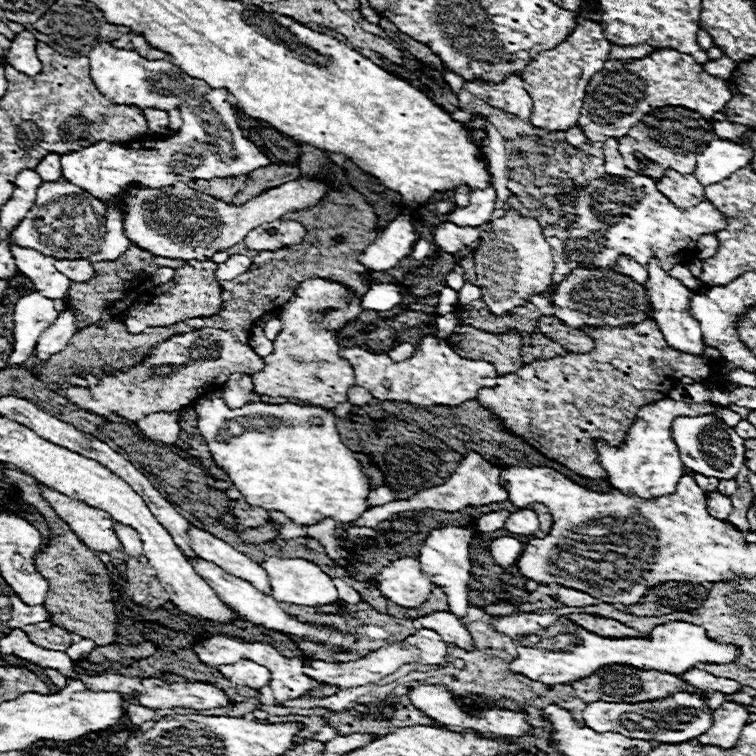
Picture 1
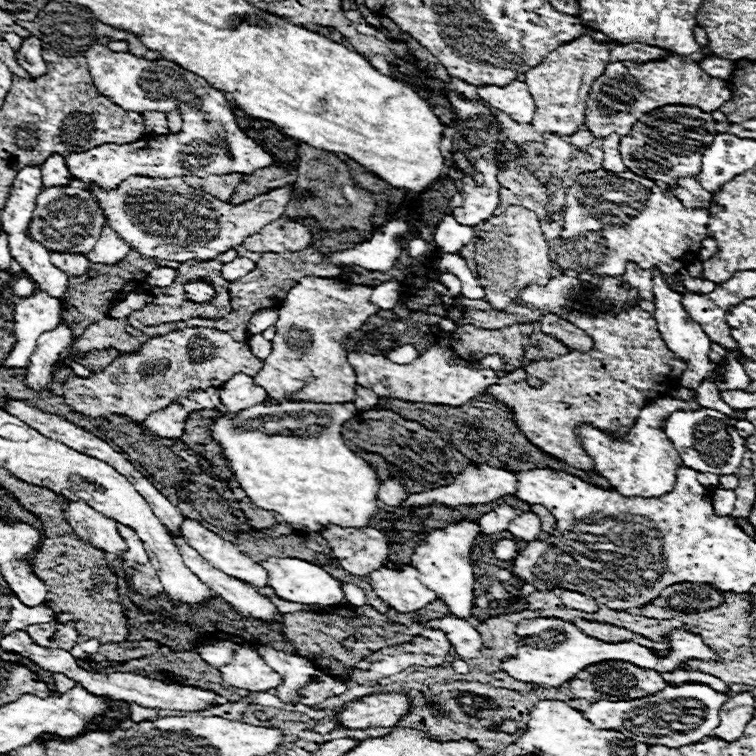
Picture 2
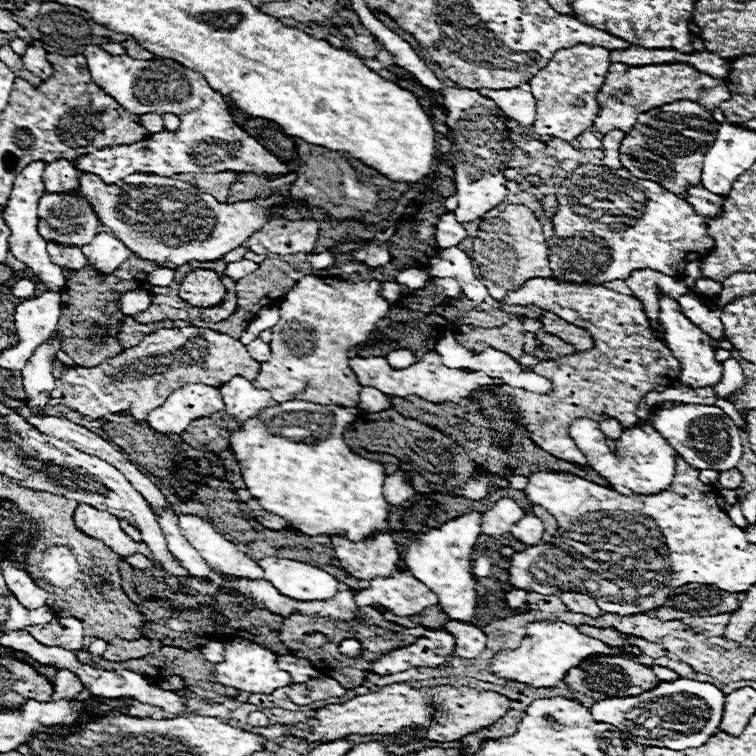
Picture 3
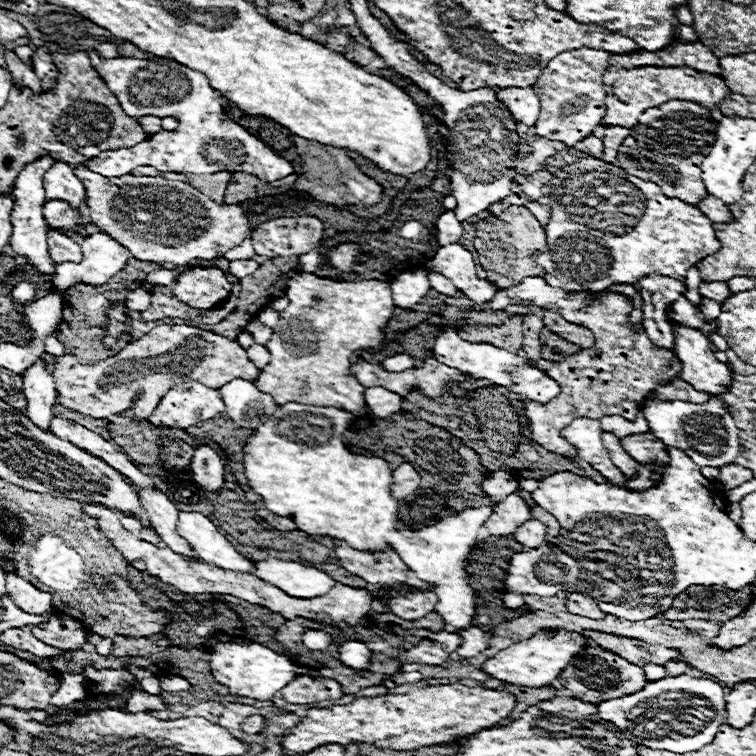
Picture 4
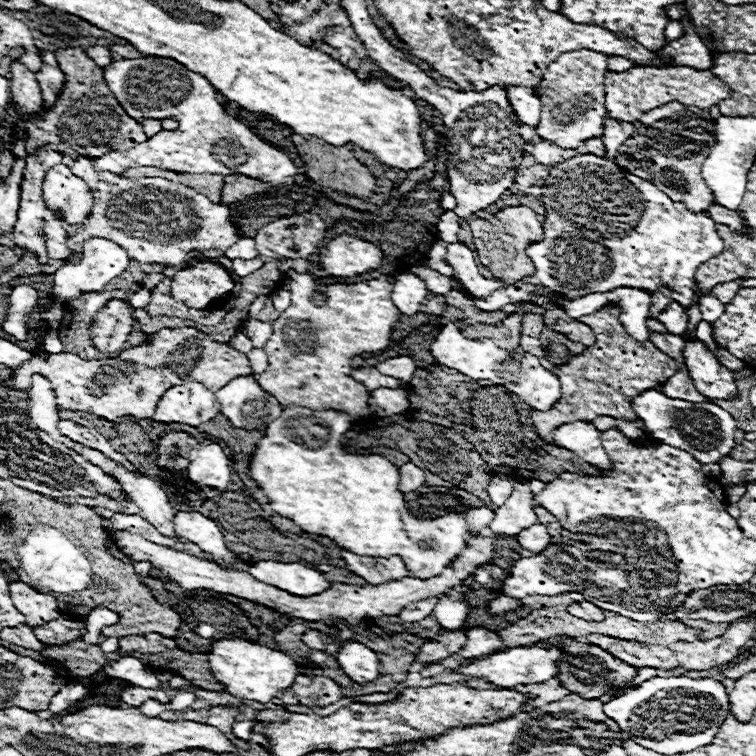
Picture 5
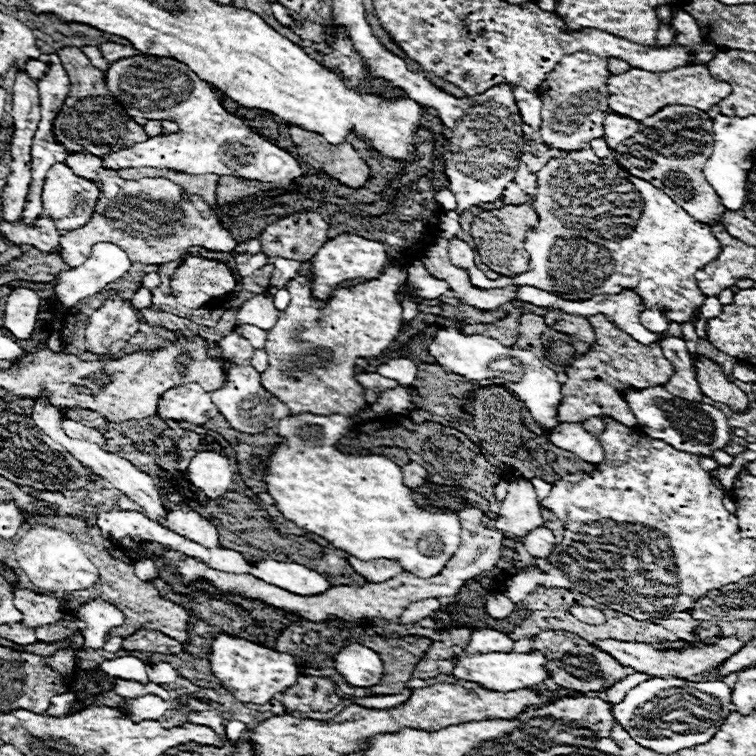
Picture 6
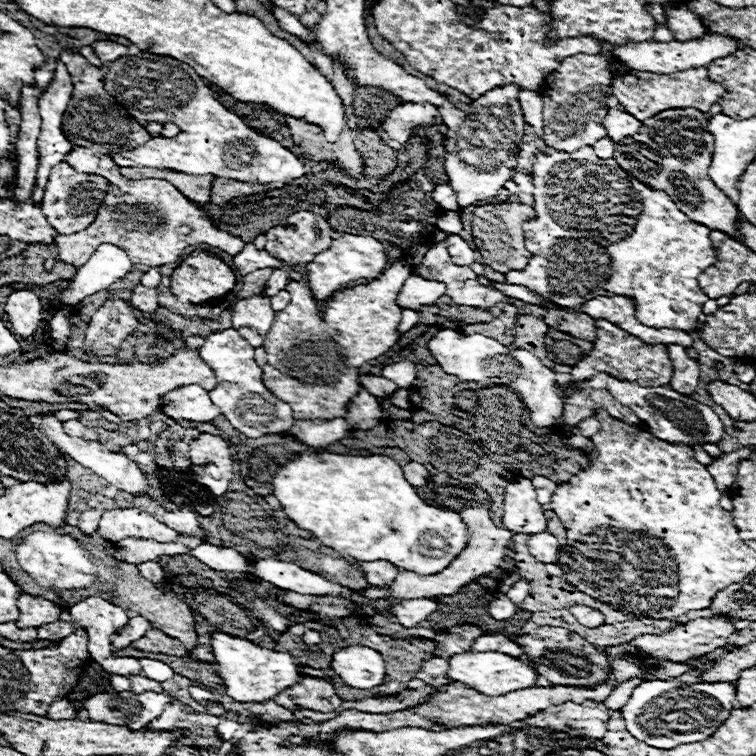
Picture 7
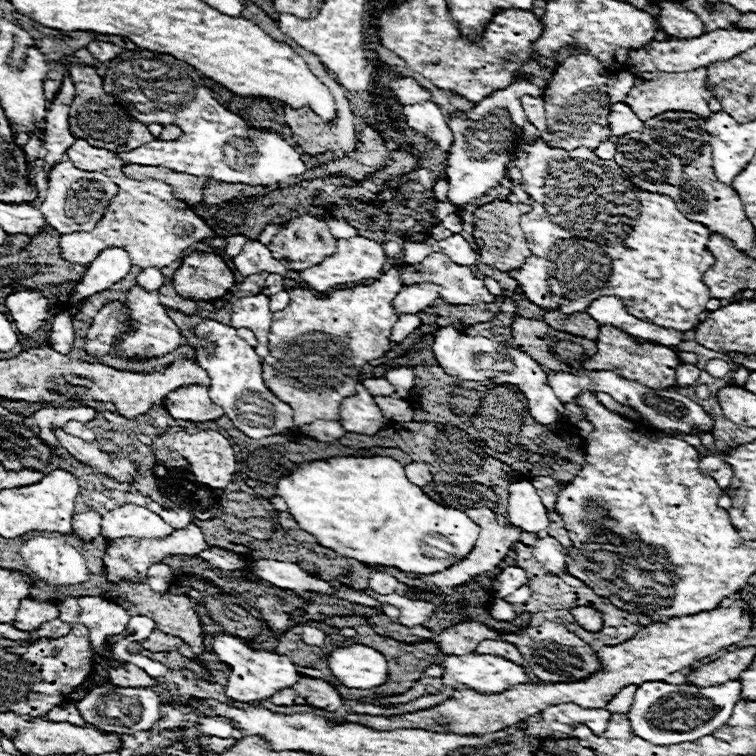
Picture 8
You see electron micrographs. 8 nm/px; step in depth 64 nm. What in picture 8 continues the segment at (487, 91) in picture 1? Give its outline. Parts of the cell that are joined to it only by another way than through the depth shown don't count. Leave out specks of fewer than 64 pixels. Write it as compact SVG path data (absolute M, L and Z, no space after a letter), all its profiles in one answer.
M524 96L522 98L522 108L528 116L528 122L532 126L538 128L538 132L546 132L548 130L548 122L546 122L546 110L544 110L544 100L542 98L532 98L532 96Z

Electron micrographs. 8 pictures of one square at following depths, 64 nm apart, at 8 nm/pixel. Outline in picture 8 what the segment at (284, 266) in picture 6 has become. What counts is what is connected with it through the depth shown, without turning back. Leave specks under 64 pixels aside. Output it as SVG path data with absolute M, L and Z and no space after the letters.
M270 274L270 276L266 278L266 284L264 284L264 288L262 288L262 294L274 296L274 294L278 294L280 290L284 290L284 280L282 280L282 276Z

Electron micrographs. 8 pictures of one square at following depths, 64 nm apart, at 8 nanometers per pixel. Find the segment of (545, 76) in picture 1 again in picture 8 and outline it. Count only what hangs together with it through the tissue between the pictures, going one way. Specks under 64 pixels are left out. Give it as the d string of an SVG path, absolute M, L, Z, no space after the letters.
M570 56L550 80L544 100L546 100L546 120L548 120L548 144L554 148L574 150L578 146L586 146L596 150L602 142L610 140L612 130L608 124L610 104L606 102L604 84L608 80L608 72L600 66L598 60L592 56Z

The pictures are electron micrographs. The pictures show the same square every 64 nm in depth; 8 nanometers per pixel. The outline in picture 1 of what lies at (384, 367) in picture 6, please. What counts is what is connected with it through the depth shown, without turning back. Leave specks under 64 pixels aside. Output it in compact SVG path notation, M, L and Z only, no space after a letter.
M400 344L400 346L392 348L392 350L388 352L388 356L390 356L394 362L402 362L402 360L406 360L406 358L412 356L412 346L410 346L410 344Z

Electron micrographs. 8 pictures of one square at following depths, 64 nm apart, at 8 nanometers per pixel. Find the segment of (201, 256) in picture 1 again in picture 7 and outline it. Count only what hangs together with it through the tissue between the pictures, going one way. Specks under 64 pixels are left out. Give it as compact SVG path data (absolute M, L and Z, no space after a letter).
M74 146L66 154L66 162L82 174L100 174L112 184L90 228L74 234L62 234L56 238L60 256L62 260L66 260L66 264L86 264L88 258L94 254L94 248L98 248L100 244L114 244L128 252L132 264L144 266L172 264L180 258L184 248L192 244L208 244L228 252L230 256L240 254L244 248L244 242L240 238L214 228L210 218L196 204L190 204L190 200L186 200L170 182L156 178L146 178L138 182L128 180L120 174L120 166L114 164L108 154L100 154L84 146Z

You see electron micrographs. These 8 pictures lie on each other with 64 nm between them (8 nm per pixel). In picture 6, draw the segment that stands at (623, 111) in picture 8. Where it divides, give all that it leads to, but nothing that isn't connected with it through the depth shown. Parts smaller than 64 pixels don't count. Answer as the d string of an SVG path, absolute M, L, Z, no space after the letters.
M610 112L604 120L604 128L606 128L606 136L604 140L610 144L612 150L616 150L616 146L626 140L628 136L636 134L638 128L640 128L640 122L632 120L632 118L626 118L626 116L620 116L616 112Z

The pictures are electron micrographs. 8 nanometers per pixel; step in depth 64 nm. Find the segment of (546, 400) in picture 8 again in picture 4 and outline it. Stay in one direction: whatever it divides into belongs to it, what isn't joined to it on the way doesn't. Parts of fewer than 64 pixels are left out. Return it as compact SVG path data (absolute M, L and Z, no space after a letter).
M446 326L442 330L442 334L436 338L434 342L434 358L450 368L460 370L462 374L468 374L472 378L486 378L492 380L492 384L496 386L504 386L510 392L522 394L528 400L534 400L538 404L546 404L552 398L556 398L560 394L560 384L556 380L552 380L550 376L546 376L540 368L536 368L530 360L520 358L518 354L512 354L508 350L496 348L492 344L470 344L466 340L462 340L456 332L454 326Z

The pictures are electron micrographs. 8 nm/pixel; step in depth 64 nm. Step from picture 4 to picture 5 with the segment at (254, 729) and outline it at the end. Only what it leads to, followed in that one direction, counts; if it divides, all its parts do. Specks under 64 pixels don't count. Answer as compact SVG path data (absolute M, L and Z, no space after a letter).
M254 720L236 722L236 724L234 724L234 736L248 740L255 724L256 721Z

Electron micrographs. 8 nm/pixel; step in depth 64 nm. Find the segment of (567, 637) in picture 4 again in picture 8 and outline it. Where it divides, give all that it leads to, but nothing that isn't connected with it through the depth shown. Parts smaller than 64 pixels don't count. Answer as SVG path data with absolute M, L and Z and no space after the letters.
M464 654L464 656L444 656L440 660L444 672L442 672L442 684L446 688L454 688L454 682L456 684L464 684L476 692L482 692L482 694L498 694L498 692L504 692L516 684L526 684L528 682L528 676L520 674L512 674L510 670L516 670L518 666L514 662L508 662L508 660L502 660L500 656L490 656L490 654Z

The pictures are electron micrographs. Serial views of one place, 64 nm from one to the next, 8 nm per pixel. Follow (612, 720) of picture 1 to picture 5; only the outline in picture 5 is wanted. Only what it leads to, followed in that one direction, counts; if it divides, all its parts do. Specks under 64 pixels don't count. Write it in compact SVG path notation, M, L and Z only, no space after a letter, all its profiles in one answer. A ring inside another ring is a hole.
M656 676L656 678L642 682L636 688L626 690L622 696L606 702L604 712L614 722L618 722L622 732L640 736L640 744L644 748L650 748L662 754L674 754L674 752L690 752L694 748L710 744L722 720L726 720L726 716L730 714L730 704L728 704L728 692L724 684L720 684L714 678L692 680L686 676L670 676L670 678ZM696 698L704 698L704 714L700 712L698 702L694 702ZM682 706L690 710L684 710ZM678 722L686 724L686 732L674 732L670 728Z

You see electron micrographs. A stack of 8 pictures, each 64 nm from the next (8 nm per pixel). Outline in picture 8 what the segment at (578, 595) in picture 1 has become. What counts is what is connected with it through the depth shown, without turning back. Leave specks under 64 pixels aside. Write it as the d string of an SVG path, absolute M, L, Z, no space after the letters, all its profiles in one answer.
M576 606L570 610L574 620L588 632L600 632L604 628L602 624L602 614L590 606Z

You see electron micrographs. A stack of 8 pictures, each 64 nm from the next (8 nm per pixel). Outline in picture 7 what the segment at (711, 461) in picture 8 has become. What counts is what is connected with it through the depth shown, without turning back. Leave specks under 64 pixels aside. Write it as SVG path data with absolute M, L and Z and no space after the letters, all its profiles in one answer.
M746 446L746 448L740 448L736 452L722 454L720 458L714 458L712 464L706 466L706 470L714 476L718 488L722 492L726 492L730 488L730 484L734 484L734 476L736 476L736 470L738 470L738 460L750 456L752 450L754 450L754 446Z

